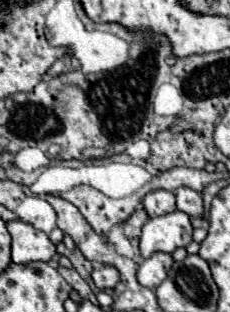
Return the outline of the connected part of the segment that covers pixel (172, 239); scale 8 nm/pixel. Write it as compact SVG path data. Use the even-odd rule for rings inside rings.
M179 210L165 216L149 218L139 238L141 256L149 258L155 252L171 254L177 248L185 248L191 242L191 234L193 226L189 222L189 216Z

